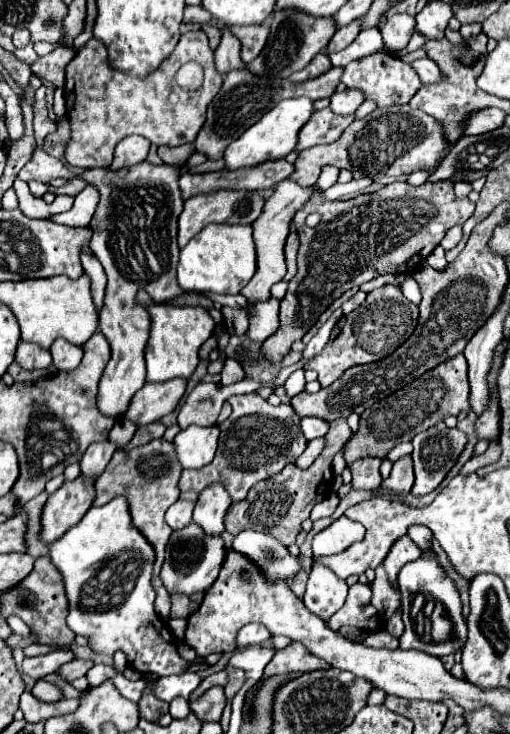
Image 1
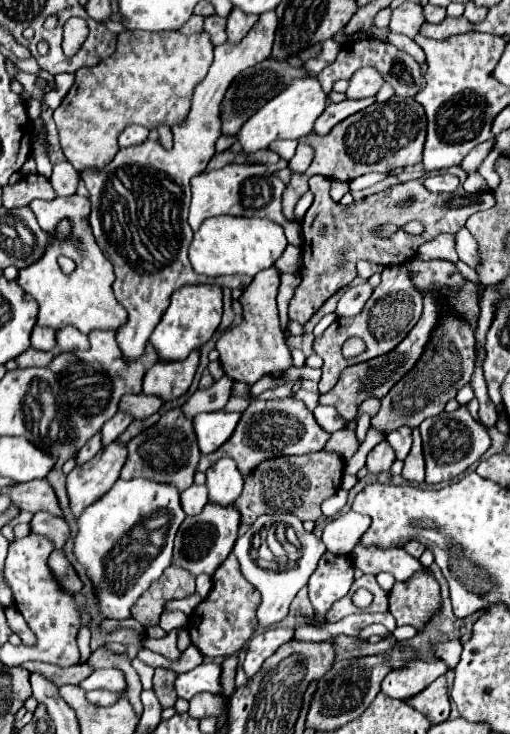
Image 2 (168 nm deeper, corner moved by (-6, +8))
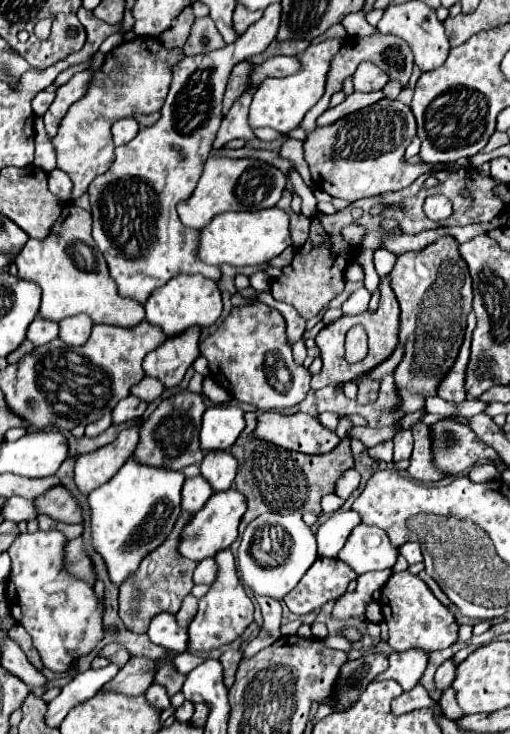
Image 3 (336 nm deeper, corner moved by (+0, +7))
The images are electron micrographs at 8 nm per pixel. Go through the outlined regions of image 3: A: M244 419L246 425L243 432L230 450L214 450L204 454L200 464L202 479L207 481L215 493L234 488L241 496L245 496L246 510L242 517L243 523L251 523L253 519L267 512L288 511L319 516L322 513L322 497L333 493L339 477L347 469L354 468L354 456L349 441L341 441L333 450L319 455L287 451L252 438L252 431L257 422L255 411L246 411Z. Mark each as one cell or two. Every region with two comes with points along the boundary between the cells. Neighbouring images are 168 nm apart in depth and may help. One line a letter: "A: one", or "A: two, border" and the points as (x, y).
A: two, border (230, 450), (229, 452), (237, 464), (233, 480), (234, 487)

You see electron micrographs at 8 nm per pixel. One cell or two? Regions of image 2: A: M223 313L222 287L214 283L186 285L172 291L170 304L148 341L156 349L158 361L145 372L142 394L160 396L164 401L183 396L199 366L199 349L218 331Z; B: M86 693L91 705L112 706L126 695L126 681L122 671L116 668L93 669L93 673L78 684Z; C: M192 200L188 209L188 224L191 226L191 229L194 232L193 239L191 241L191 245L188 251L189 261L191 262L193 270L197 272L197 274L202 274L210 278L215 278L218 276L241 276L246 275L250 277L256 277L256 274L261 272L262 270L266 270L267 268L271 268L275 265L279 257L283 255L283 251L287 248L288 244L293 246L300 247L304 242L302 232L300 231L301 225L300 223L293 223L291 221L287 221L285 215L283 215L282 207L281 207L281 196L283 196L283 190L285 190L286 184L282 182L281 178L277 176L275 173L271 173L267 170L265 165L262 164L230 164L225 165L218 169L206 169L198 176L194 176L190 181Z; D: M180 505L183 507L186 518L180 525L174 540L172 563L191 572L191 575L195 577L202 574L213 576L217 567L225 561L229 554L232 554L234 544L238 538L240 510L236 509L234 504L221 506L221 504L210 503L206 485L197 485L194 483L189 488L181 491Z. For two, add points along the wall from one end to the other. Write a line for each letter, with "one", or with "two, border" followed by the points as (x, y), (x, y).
A: two, border (198, 349), (195, 348), (182, 359), (158, 361)
B: two, border (85, 692), (92, 689), (107, 689), (118, 692), (121, 695)
C: two, border (196, 232), (208, 217), (215, 215), (255, 216), (272, 219), (278, 223), (288, 243)
D: two, border (209, 503), (198, 513), (186, 516)

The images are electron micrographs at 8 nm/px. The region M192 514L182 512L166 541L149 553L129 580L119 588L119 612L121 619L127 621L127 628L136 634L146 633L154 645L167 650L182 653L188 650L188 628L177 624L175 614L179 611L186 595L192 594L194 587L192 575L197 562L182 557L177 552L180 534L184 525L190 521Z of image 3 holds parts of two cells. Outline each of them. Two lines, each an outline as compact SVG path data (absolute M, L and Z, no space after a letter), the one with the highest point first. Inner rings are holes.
M182 512L180 520L177 521L166 541L149 553L145 560L139 564L136 573L120 585L118 614L121 615L123 621L127 621L126 629L129 631L136 634L146 633L153 617L163 612L177 614L186 595L192 594L194 587L192 575L198 564L182 557L177 552L182 528L190 521L191 517L192 514Z
M163 612L150 621L146 634L154 645L182 653L188 650L188 628L177 624L175 614Z

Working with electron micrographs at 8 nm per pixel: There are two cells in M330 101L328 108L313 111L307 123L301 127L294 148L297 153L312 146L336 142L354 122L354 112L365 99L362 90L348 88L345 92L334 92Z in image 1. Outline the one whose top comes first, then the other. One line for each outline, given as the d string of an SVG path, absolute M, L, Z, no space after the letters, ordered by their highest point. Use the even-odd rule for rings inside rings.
M348 88L345 92L334 92L330 96L330 110L338 114L338 116L349 116L354 114L357 108L360 108L364 99L364 93L360 89Z
M329 107L313 111L307 123L298 133L298 141L294 150L298 153L312 146L336 142L341 137L341 133L353 122L354 114L338 116Z

